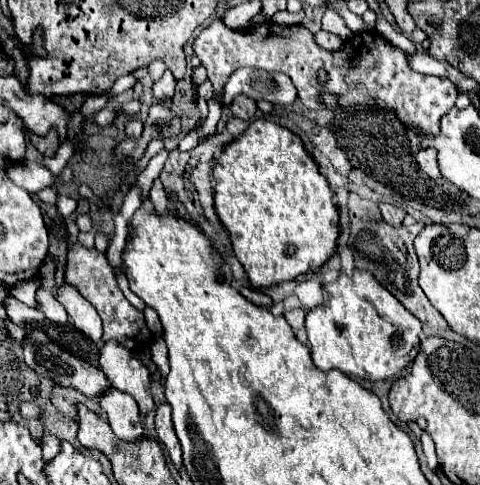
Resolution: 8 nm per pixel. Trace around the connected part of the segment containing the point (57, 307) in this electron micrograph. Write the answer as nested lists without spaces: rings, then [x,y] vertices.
[[[38,287],[38,291],[36,291],[36,307],[54,323],[66,323],[68,321],[66,309],[60,305],[60,301],[54,297],[54,293],[44,289],[44,287]]]

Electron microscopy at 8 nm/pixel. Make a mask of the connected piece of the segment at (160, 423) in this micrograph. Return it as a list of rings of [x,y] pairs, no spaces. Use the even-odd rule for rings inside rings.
[[[160,403],[156,407],[156,433],[158,433],[158,439],[166,445],[172,463],[180,469],[182,467],[182,449],[180,449],[180,441],[174,433],[174,427],[172,427],[168,403]]]

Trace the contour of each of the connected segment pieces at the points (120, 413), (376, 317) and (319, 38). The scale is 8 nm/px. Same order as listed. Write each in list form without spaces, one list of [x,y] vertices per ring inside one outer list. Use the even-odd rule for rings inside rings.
[[[118,389],[106,391],[106,395],[98,397],[102,413],[108,417],[112,431],[122,441],[138,441],[146,437],[144,421],[138,409],[138,403]]]
[[[354,269],[352,275],[340,275],[336,281],[324,283],[322,291],[322,305],[306,313],[312,361],[320,371],[340,369],[346,375],[384,381],[414,361],[420,347],[422,323],[368,271]]]
[[[318,31],[314,37],[316,37],[316,43],[326,51],[338,51],[344,45],[344,41],[338,35],[332,35],[326,31]]]

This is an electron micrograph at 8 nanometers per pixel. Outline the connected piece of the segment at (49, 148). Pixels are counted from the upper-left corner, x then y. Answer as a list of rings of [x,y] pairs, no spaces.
[[[50,129],[50,133],[48,133],[48,135],[42,135],[42,137],[32,135],[32,133],[28,131],[28,137],[30,137],[32,145],[36,145],[36,149],[38,149],[42,155],[46,155],[46,157],[54,157],[54,153],[56,153],[56,149],[58,149],[58,145],[60,145],[60,137],[58,137],[56,129]]]

